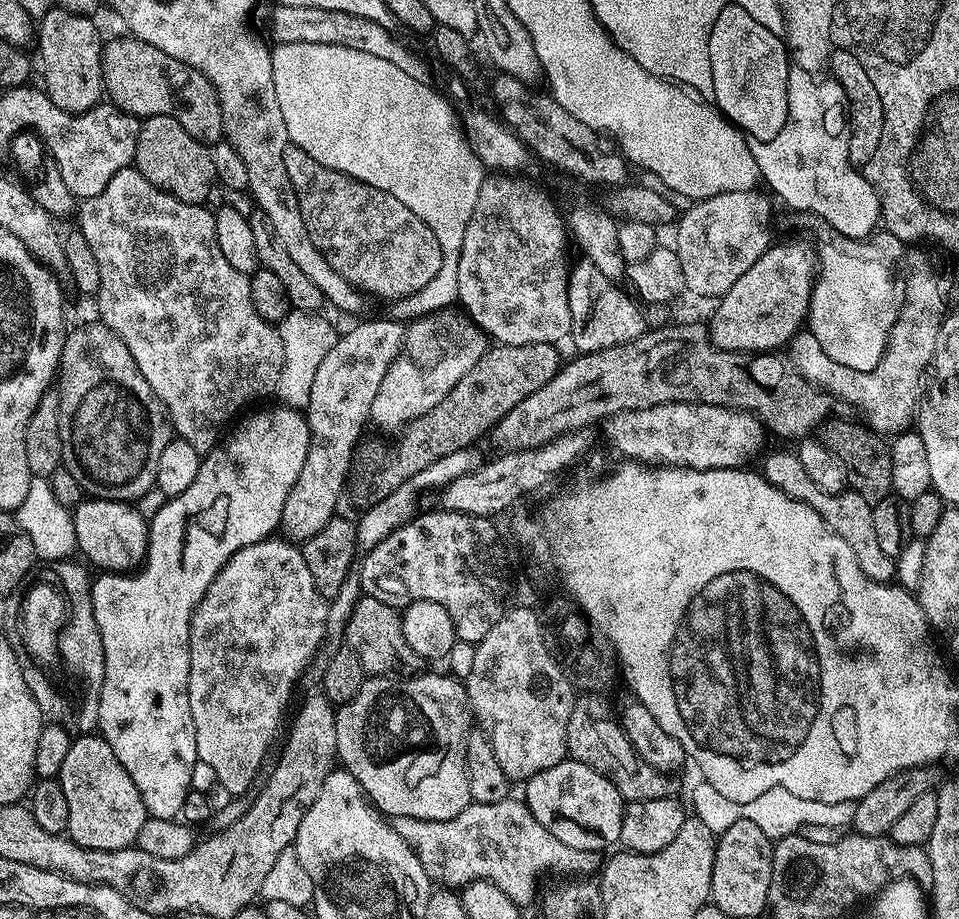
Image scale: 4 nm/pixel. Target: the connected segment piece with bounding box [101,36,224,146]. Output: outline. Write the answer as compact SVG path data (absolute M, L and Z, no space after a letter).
M133 36L116 38L103 45L101 64L103 66L104 89L107 99L123 112L145 120L150 117L170 116L181 123L192 138L209 146L219 143L223 139L224 123L221 120L221 106L217 100L216 91L209 79L200 71L186 66L180 59L172 58L165 51L158 50L143 43Z

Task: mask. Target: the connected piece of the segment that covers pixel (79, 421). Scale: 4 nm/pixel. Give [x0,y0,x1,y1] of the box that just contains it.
[58,322,174,502]

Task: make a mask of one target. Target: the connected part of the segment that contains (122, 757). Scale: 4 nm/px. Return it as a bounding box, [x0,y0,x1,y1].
[90,407,310,819]

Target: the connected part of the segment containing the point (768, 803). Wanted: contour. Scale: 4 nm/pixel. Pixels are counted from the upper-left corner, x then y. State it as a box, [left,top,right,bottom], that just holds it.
[692,782,856,842]

